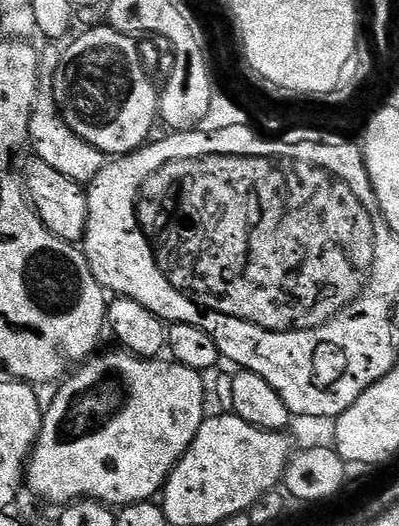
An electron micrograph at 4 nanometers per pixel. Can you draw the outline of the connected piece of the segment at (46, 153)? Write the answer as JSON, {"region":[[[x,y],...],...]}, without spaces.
{"region":[[[50,45],[50,48],[40,55],[40,79],[43,84],[38,92],[38,100],[34,103],[32,117],[30,118],[29,146],[34,146],[33,154],[40,161],[45,161],[47,165],[52,165],[52,169],[64,173],[64,177],[72,177],[72,181],[88,185],[104,169],[108,162],[108,156],[100,149],[96,149],[88,141],[84,141],[76,134],[64,121],[64,117],[58,112],[58,102],[54,100],[54,88],[50,86],[54,82],[54,74],[58,71],[58,61],[60,58],[59,48]]]}

